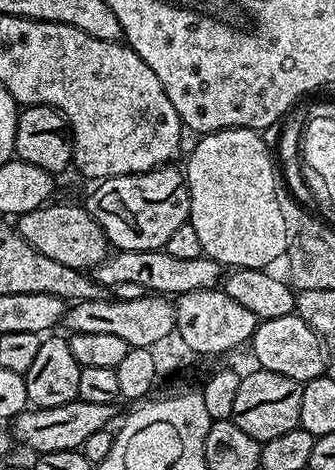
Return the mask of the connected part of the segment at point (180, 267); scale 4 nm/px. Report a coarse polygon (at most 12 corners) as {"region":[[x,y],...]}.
{"region":[[115,251],[90,270],[98,285],[155,295],[214,289],[212,257]]}

